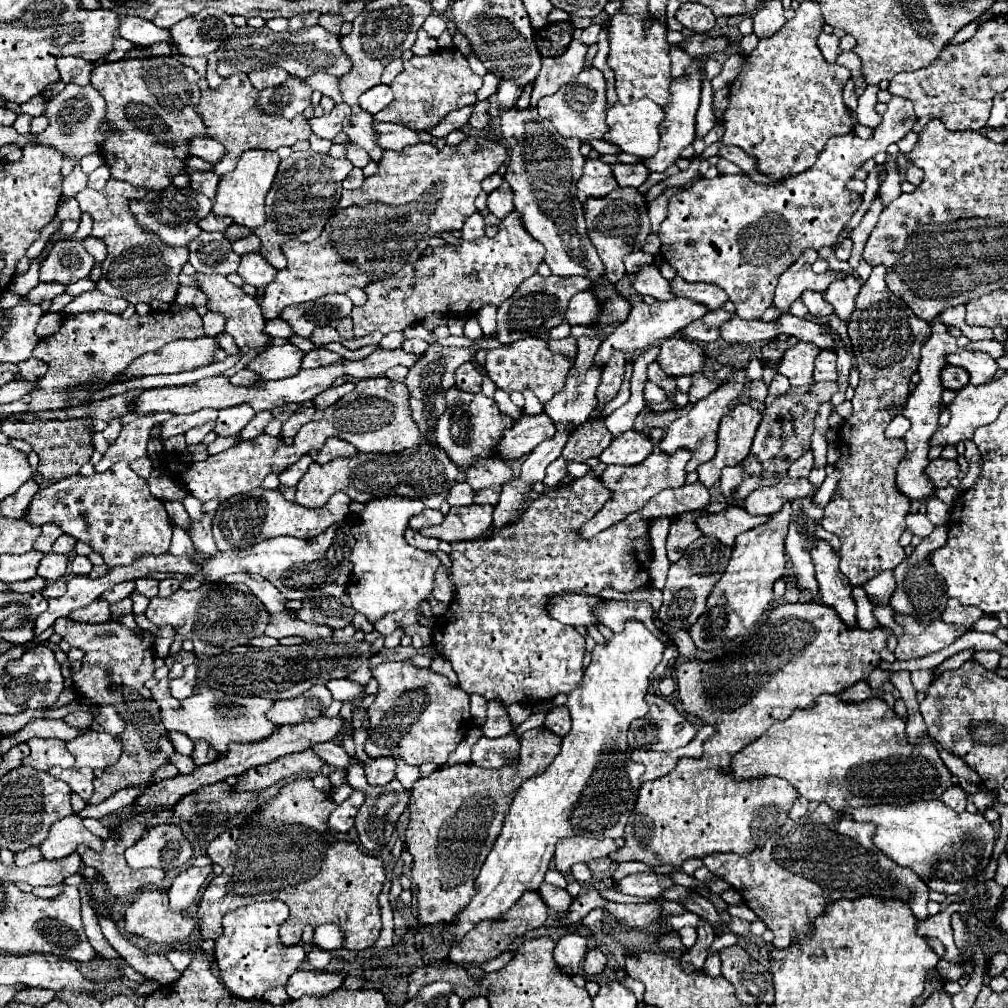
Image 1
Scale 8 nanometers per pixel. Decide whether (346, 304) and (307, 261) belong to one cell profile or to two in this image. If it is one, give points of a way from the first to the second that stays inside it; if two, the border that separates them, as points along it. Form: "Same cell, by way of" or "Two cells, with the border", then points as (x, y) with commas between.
Two cells, with the border (281, 317), (283, 310), (286, 310), (289, 306), (315, 301), (317, 300), (317, 298), (322, 298), (325, 294), (347, 293)

